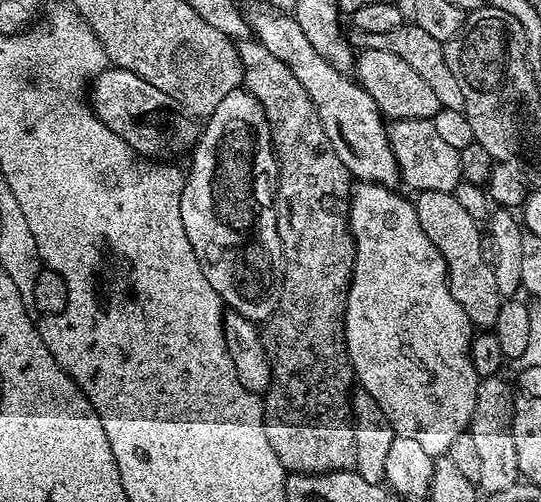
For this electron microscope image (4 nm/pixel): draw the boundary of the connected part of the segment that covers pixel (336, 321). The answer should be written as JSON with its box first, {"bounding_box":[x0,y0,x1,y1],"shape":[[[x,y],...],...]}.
{"bounding_box":[238,40,356,474],"shape":[[[243,40],[238,43],[239,59],[243,65],[243,86],[247,93],[259,101],[265,112],[265,120],[271,129],[271,142],[275,145],[275,156],[279,160],[279,181],[277,183],[277,228],[283,245],[283,287],[279,297],[279,307],[274,314],[267,319],[262,327],[263,344],[267,347],[267,353],[271,355],[271,383],[267,393],[262,395],[263,423],[265,424],[265,436],[269,440],[269,448],[277,452],[277,460],[281,460],[284,471],[292,474],[328,474],[334,470],[350,470],[355,464],[355,432],[351,420],[351,396],[353,383],[356,381],[355,370],[347,355],[347,341],[345,340],[345,328],[343,317],[347,307],[347,289],[351,286],[351,270],[355,266],[355,238],[351,235],[349,215],[351,212],[351,191],[353,179],[351,173],[341,164],[341,156],[333,152],[333,144],[329,144],[329,136],[325,136],[325,128],[321,124],[321,118],[314,108],[313,100],[308,92],[301,86],[300,81],[293,72],[285,66],[284,61],[277,60],[268,48],[256,40]]]}

